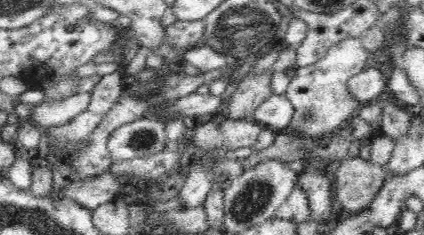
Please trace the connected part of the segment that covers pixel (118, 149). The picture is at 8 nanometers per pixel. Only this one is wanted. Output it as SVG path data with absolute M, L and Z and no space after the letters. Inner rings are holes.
M152 117L137 119L115 129L106 144L111 160L135 159L166 150L167 129L166 121Z

